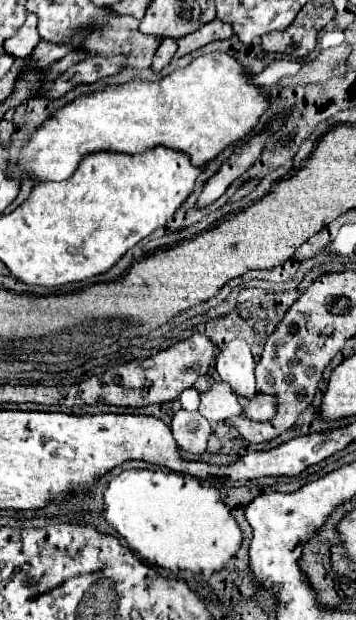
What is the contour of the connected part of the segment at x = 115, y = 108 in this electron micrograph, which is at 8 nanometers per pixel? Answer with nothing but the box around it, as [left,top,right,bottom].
[20,52,270,182]

